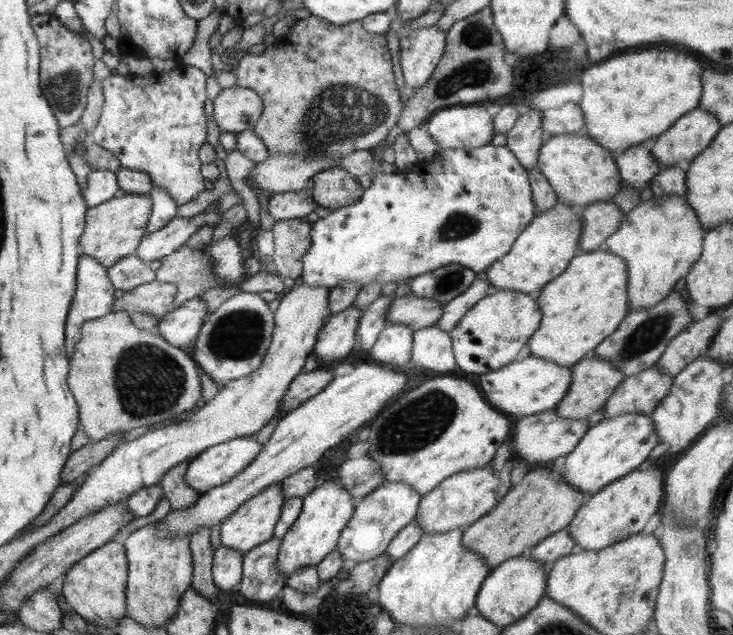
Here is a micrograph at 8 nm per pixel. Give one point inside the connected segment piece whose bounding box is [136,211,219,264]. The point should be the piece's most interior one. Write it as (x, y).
(154, 245)

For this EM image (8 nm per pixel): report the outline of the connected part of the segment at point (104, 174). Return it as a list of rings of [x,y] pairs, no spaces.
[[[96,169],[88,176],[85,187],[81,189],[81,195],[86,200],[88,208],[98,206],[120,193],[116,173]]]

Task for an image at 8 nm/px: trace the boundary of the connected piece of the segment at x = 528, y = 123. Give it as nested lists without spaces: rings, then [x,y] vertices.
[[[533,106],[529,112],[519,116],[511,130],[505,133],[505,145],[528,172],[537,166],[540,147],[546,141],[541,112],[540,108]]]

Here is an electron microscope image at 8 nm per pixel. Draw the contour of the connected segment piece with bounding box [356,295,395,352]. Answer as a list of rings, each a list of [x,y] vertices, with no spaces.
[[[394,295],[379,296],[362,314],[356,334],[360,338],[360,348],[364,352],[372,348],[372,345],[377,341],[378,335],[388,323],[385,316],[388,314],[388,308],[394,302],[394,298]]]

